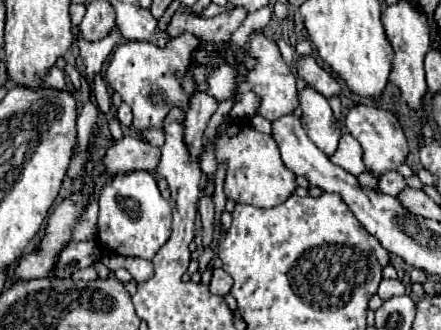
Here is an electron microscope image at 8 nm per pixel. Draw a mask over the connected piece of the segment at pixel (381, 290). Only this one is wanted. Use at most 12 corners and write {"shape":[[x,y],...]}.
{"shape":[[382,280],[378,296],[382,300],[402,296],[400,280]]}

